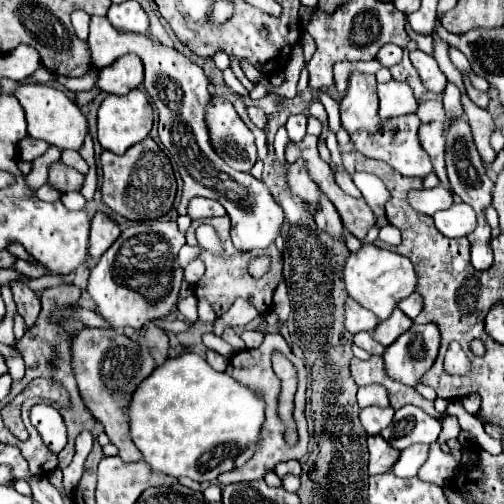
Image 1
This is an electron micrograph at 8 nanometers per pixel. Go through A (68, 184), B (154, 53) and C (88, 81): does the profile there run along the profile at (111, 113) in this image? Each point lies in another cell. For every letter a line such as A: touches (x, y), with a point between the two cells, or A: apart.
A: apart
B: touches (148, 97)
C: apart

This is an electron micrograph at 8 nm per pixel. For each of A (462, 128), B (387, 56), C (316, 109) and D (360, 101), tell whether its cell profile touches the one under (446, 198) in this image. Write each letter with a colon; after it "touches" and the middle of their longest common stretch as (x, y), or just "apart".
A: touches (453, 192)
B: apart
C: apart
D: apart

